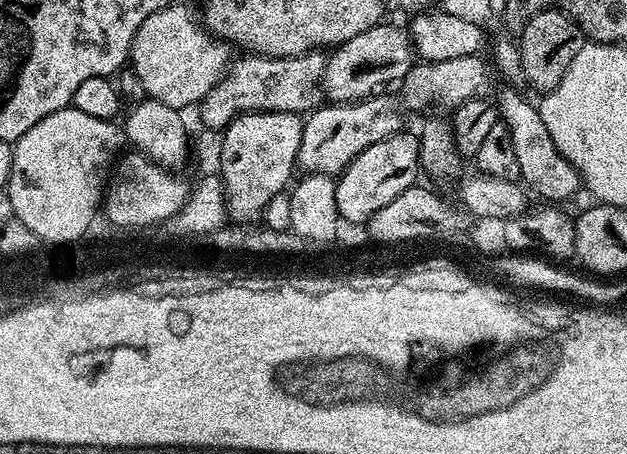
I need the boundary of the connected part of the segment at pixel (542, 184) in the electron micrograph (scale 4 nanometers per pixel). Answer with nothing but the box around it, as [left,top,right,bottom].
[494,90,582,202]

